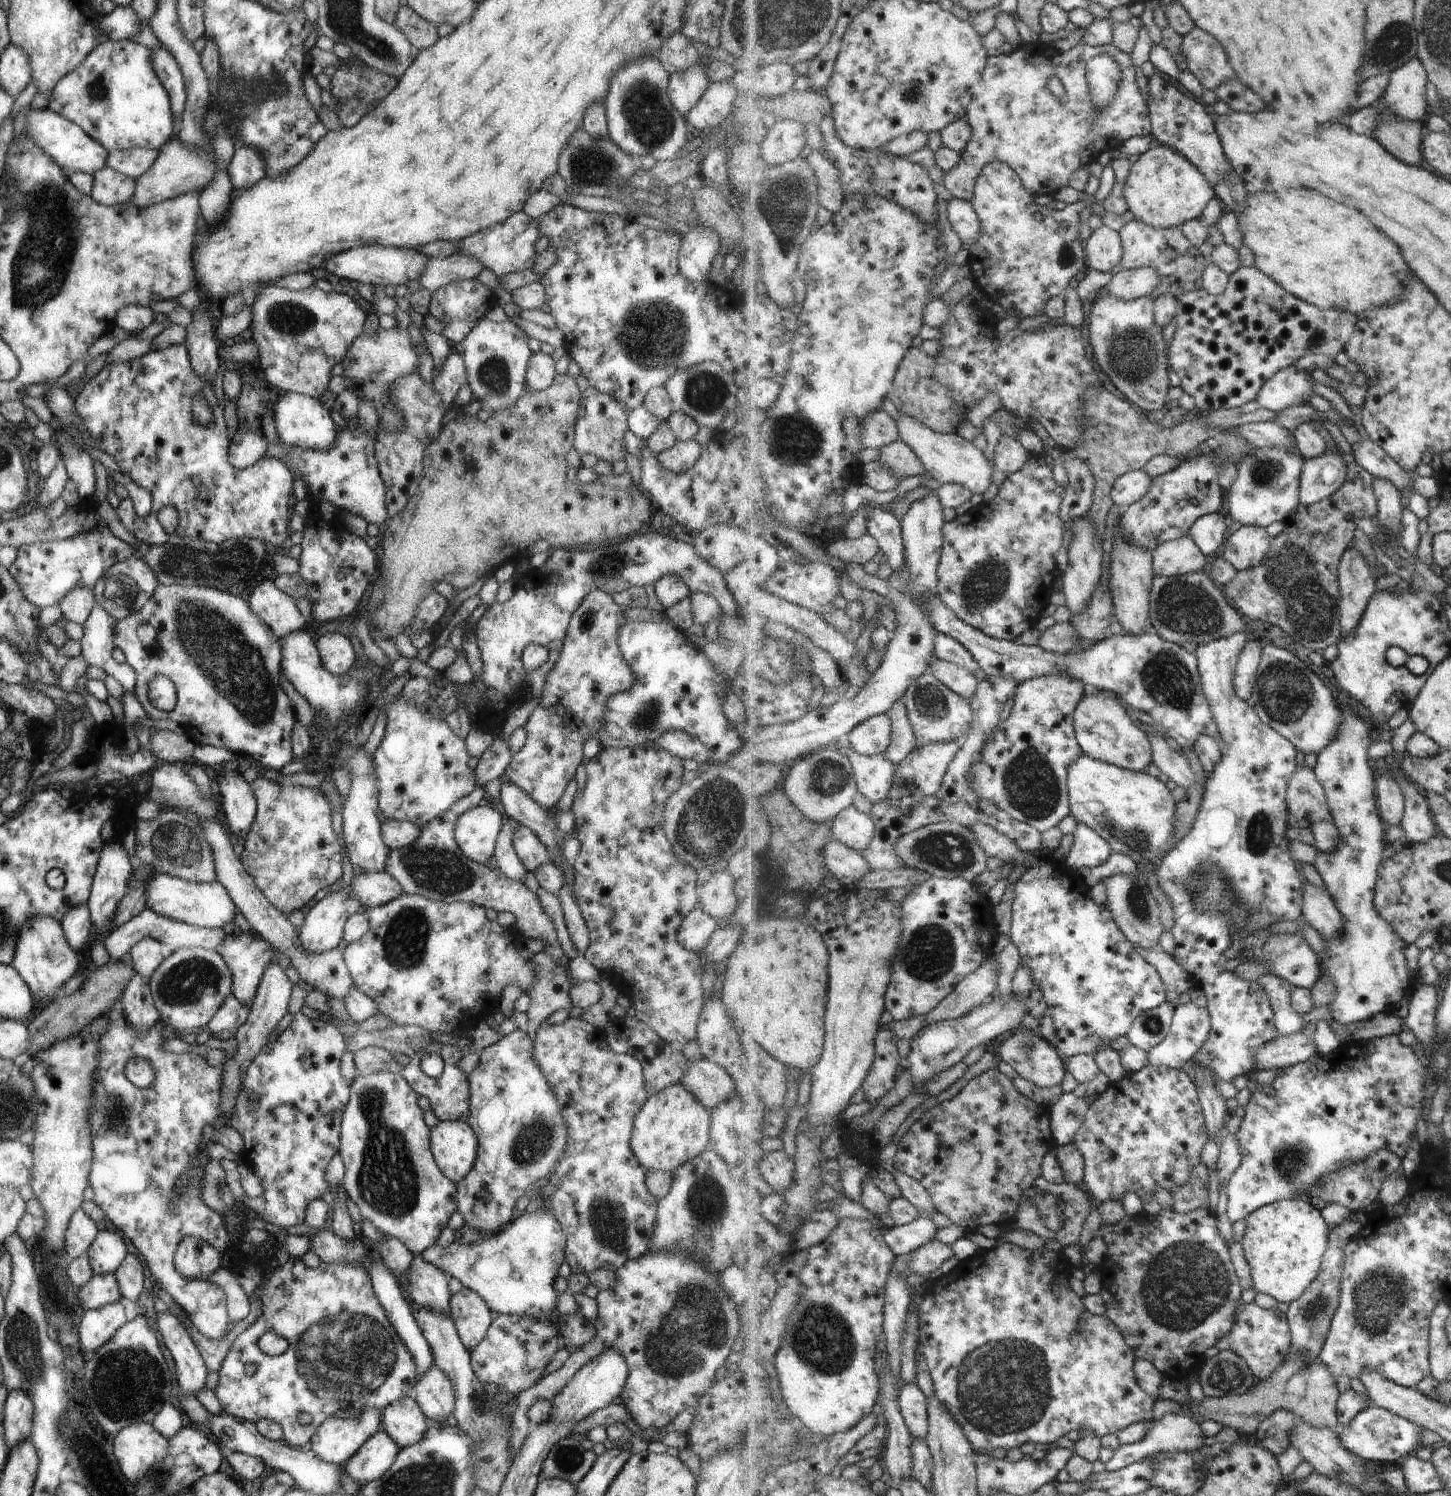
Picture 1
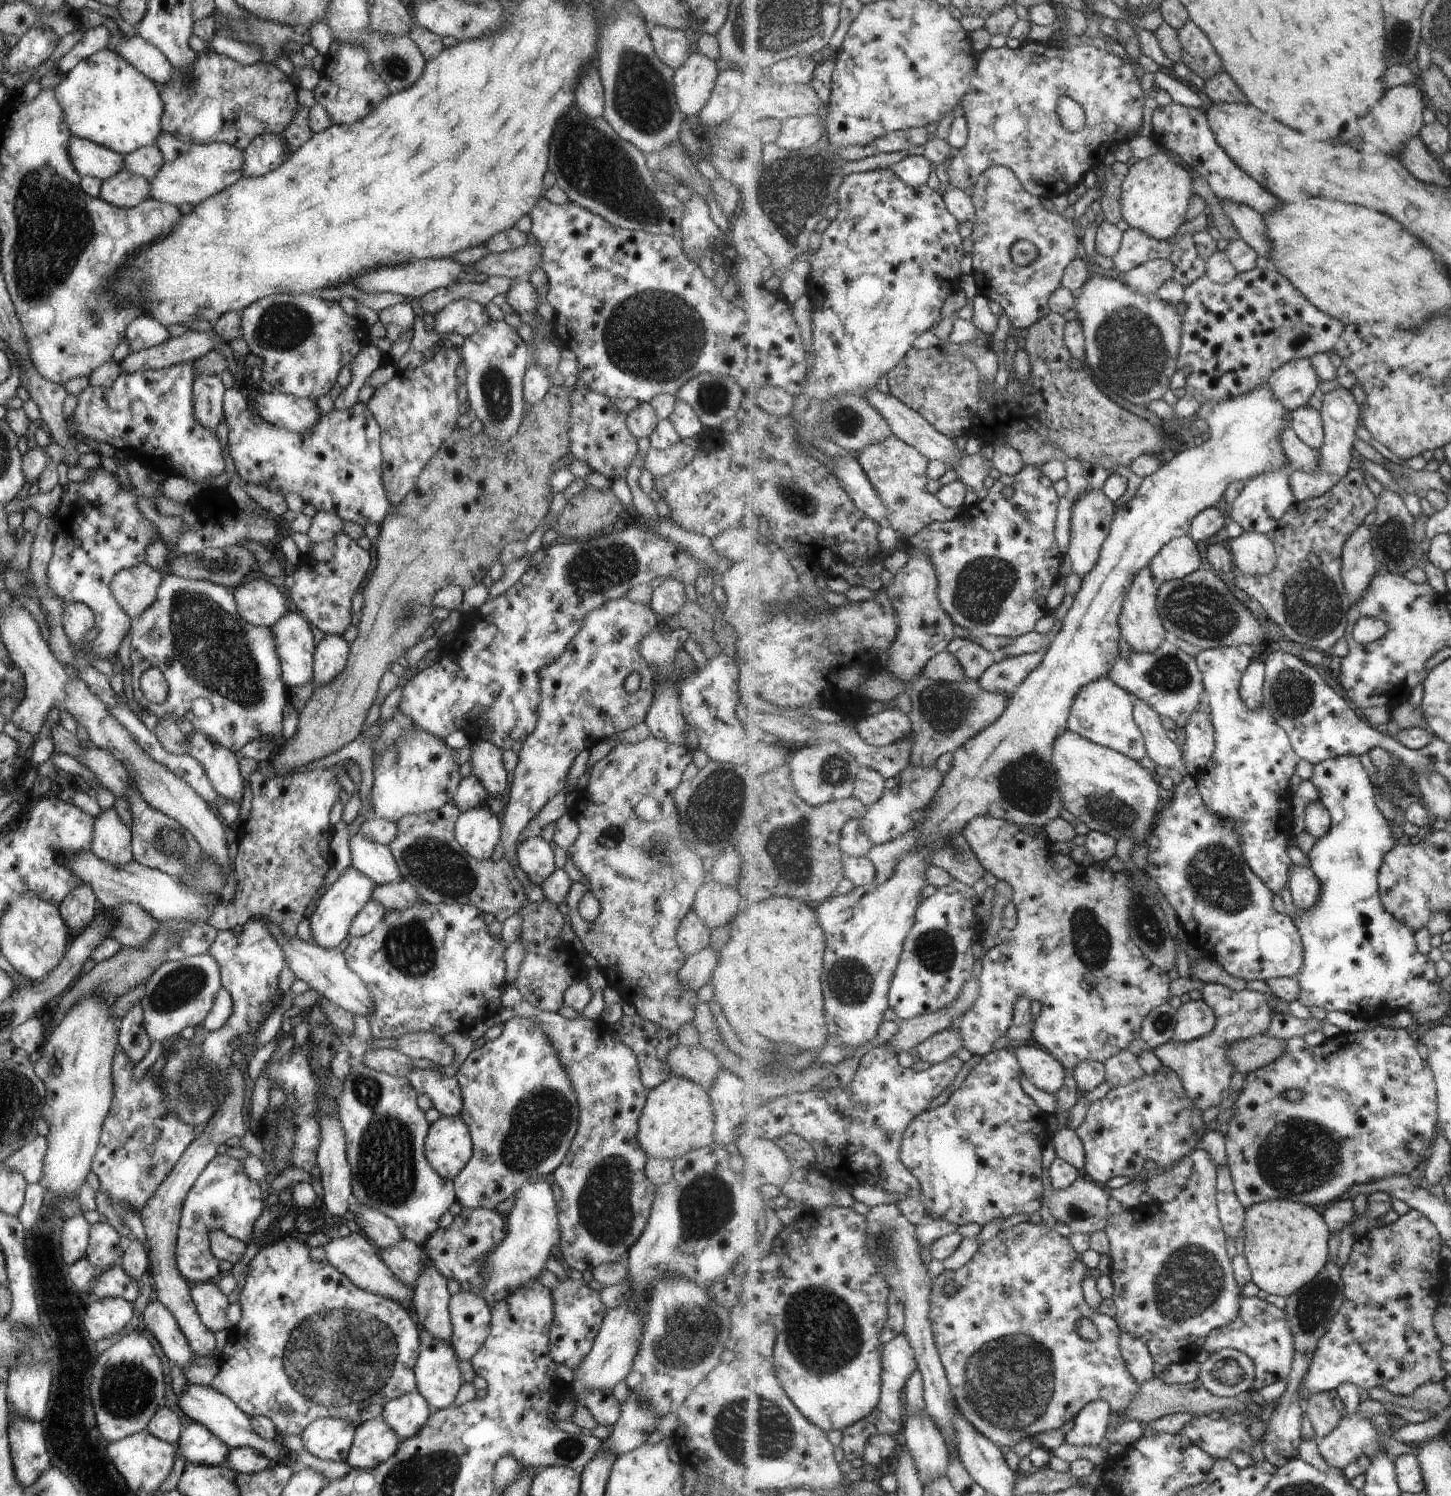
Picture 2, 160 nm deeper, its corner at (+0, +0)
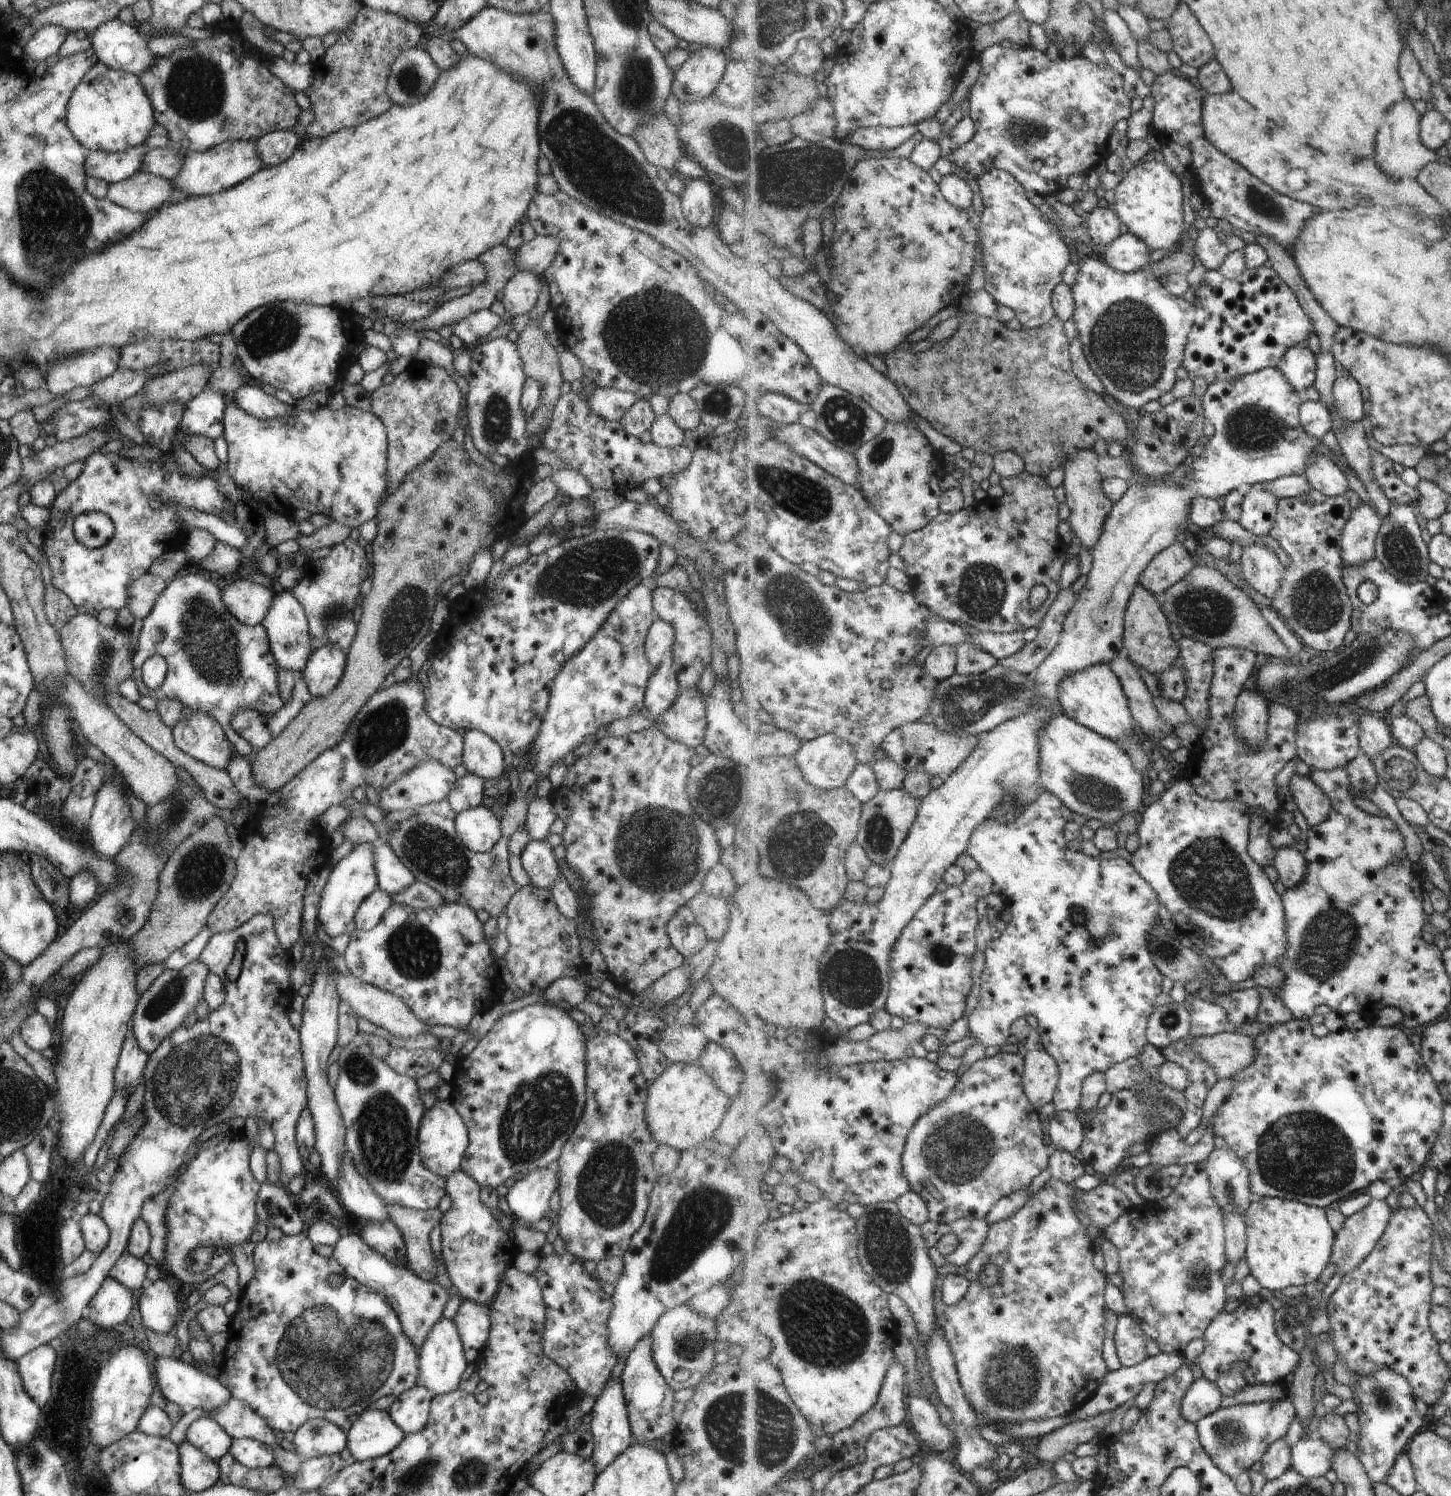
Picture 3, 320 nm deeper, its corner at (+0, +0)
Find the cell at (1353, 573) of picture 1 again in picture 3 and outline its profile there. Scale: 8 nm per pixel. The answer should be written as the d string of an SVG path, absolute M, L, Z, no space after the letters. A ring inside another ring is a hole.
M1366 502L1354 508L1342 539L1345 566L1351 565L1354 569L1376 557L1376 538L1381 530L1382 517L1375 510Z

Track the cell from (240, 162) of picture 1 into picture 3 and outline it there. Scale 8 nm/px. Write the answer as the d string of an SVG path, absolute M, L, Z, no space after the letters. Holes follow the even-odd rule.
M291 129L274 130L256 138L254 143L262 167L273 166L287 160L300 140L301 137Z

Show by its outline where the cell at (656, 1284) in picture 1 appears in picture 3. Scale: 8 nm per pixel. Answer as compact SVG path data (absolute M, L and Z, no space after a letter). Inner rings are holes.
M685 1304L663 1312L649 1334L652 1336L651 1354L655 1366L673 1392L695 1387L717 1361L718 1356L713 1352L717 1342L714 1320L700 1317Z

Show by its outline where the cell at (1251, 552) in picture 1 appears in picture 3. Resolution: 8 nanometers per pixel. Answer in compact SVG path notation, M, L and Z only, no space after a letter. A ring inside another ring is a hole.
M1261 545L1248 546L1239 555L1245 580L1260 594L1274 599L1286 577L1286 569L1279 558L1271 549Z

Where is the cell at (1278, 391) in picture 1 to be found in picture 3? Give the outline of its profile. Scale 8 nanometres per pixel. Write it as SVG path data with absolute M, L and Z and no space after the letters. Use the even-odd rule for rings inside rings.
M1309 342L1294 344L1278 363L1289 382L1303 395L1304 390L1316 383L1318 369L1317 354L1312 351Z

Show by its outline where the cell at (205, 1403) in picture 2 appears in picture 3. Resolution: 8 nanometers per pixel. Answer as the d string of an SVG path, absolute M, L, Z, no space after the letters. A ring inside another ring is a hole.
M154 1356L153 1369L155 1380L159 1385L161 1394L169 1401L180 1406L183 1413L193 1410L195 1406L203 1408L208 1414L220 1407L229 1397L229 1389L223 1386L219 1378L211 1378L200 1373L193 1365L183 1363L174 1357Z

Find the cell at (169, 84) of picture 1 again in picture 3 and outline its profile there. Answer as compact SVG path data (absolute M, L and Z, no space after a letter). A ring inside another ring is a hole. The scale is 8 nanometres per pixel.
M115 17L96 26L91 32L90 47L94 55L106 67L140 75L146 68L149 68L151 63L154 64L155 56L147 48L145 40L137 33L134 23L124 24Z

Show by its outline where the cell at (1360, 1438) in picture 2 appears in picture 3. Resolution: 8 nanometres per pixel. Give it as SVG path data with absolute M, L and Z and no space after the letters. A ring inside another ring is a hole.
M1319 1436L1300 1439L1292 1446L1292 1467L1308 1479L1323 1477L1332 1469L1332 1458L1340 1450Z

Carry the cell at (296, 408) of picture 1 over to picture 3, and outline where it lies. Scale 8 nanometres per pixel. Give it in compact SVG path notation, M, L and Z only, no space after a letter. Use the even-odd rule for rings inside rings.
M241 385L233 392L232 403L239 410L258 418L272 419L291 413L293 406L287 406L268 395L257 385Z

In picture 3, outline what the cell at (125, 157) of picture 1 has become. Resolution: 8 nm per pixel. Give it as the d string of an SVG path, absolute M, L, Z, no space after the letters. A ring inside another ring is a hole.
M165 145L148 149L143 155L140 171L151 173L161 178L172 180L182 167L182 156L175 146Z

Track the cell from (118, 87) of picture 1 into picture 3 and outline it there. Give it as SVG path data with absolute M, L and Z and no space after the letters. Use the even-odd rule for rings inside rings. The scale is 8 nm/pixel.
M97 60L71 91L65 124L87 150L114 153L143 143L155 122L151 103L137 75L113 70Z

